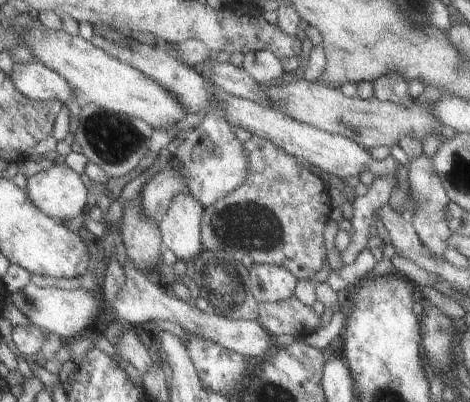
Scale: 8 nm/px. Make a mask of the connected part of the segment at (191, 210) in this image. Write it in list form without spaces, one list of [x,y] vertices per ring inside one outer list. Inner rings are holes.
[[[187,192],[174,194],[168,202],[157,229],[162,249],[168,248],[176,261],[191,261],[203,248],[199,236],[202,211],[202,206]]]

